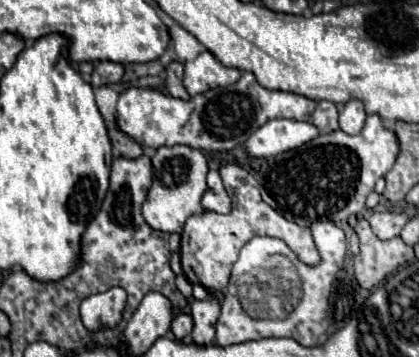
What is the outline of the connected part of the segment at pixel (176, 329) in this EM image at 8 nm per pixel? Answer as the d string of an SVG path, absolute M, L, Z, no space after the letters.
M180 313L176 315L176 319L172 321L172 333L178 341L188 341L192 331L192 317L188 313Z

